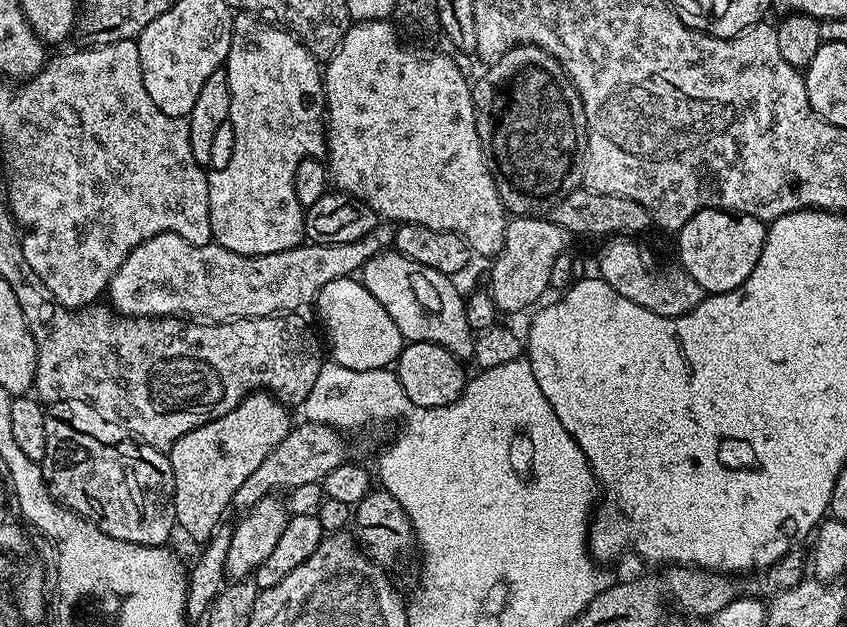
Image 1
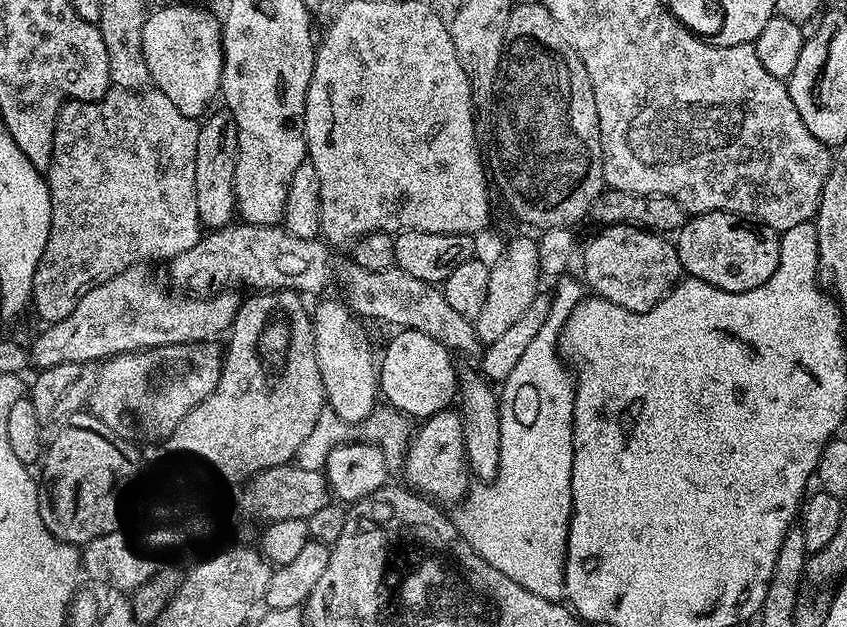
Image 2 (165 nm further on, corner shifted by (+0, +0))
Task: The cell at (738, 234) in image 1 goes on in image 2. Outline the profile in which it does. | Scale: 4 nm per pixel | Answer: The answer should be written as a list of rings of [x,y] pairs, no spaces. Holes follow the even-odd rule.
[[[704,212],[685,219],[684,225],[675,233],[674,243],[680,267],[691,279],[727,292],[745,292],[754,290],[754,286],[762,286],[762,282],[778,270],[778,254],[782,251],[781,237],[773,228],[765,228],[763,224],[736,216],[733,212]]]

